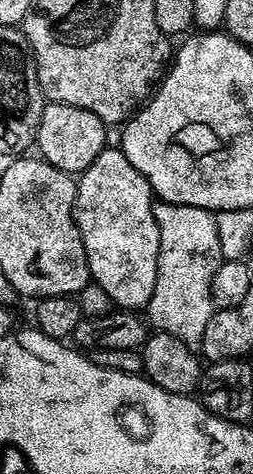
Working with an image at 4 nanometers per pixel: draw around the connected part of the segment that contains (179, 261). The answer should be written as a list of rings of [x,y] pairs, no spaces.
[[[161,198],[152,204],[152,216],[159,226],[159,262],[155,290],[145,307],[150,325],[177,338],[186,347],[197,348],[204,343],[207,323],[215,307],[212,300],[212,280],[223,261],[214,213],[192,202],[165,202]]]

